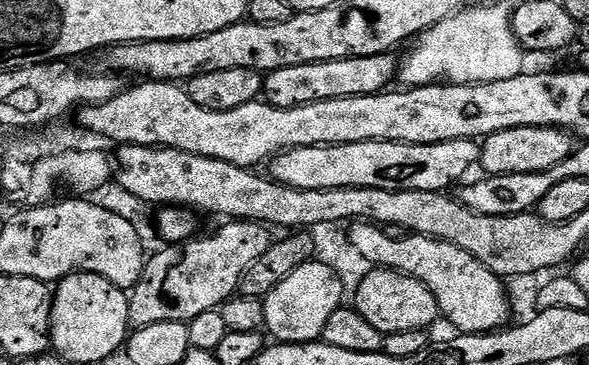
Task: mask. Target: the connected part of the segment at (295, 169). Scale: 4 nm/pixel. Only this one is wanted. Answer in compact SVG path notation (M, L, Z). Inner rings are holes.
M455 139L447 143L430 145L368 141L285 149L268 162L267 173L279 184L303 191L319 191L331 187L379 187L387 191L439 193L452 190L453 184L456 186L462 179L468 178L469 168L472 165L474 168L480 160L481 147L473 139Z

